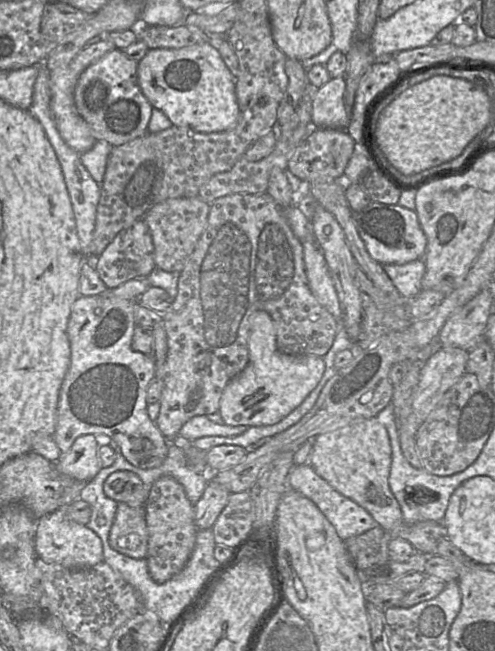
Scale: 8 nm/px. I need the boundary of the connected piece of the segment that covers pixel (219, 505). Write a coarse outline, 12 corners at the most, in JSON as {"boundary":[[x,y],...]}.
{"boundary":[[208,482],[194,504],[198,530],[211,528],[225,508],[230,493]]}

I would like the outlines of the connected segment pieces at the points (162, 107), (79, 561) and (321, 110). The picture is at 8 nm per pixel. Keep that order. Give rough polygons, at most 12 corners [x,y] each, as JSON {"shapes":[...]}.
{"shapes":[[[209,43],[149,49],[138,85],[172,125],[233,128],[234,77]],[[67,507],[35,525],[39,558],[69,568],[104,561],[100,537]],[[345,75],[318,88],[312,122],[319,129],[345,129]]]}

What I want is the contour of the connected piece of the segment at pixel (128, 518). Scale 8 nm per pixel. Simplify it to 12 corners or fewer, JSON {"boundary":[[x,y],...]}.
{"boundary":[[118,502],[109,543],[146,558],[145,506]]}

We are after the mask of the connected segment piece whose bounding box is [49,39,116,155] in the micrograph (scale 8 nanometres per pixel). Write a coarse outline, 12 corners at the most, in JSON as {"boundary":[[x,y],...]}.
{"boundary":[[109,39],[83,48],[50,71],[50,107],[59,134],[79,155],[97,140],[77,112],[82,72],[114,48]]}

